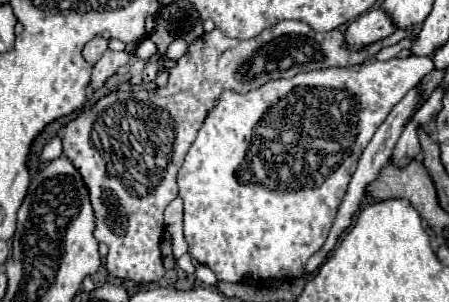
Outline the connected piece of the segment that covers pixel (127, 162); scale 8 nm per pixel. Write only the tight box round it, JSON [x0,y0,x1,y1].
[61,21,421,283]

